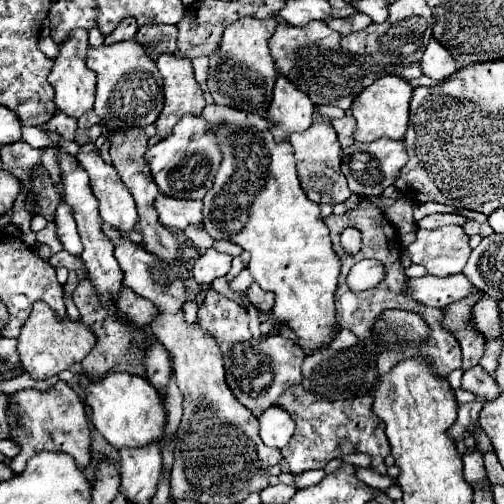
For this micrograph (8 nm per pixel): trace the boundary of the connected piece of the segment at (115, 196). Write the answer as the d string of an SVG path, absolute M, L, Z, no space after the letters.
M94 144L82 146L76 158L90 176L92 192L100 202L102 220L122 234L130 234L136 226L136 204L130 190L118 178L116 168L106 164L98 152L94 152Z

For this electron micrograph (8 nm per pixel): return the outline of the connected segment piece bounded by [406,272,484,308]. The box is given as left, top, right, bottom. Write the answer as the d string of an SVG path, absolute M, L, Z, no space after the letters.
M462 272L454 274L454 276L446 276L446 278L424 276L424 278L416 278L416 280L408 280L406 292L414 300L418 300L426 306L436 306L436 308L444 308L444 306L452 304L454 300L464 300L472 292L478 292L480 296L484 296L484 292L474 288L474 284L470 284L470 280L466 280L466 276Z

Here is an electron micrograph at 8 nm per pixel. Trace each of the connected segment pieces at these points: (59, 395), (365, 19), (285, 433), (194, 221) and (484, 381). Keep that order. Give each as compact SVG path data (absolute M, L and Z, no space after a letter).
M58 382L56 386L52 386L46 392L36 392L36 390L28 390L28 392L18 392L14 396L10 396L10 404L12 404L12 414L22 416L22 426L14 428L14 432L10 434L14 442L18 442L22 446L22 452L12 460L10 468L20 474L26 468L26 462L40 454L40 452L64 452L70 454L80 470L86 470L90 466L90 430L88 430L88 420L86 420L86 410L84 404L80 402L78 394L66 384L66 382Z
M356 12L356 14L348 16L348 18L336 18L336 20L330 20L330 22L328 22L328 26L330 26L332 30L340 32L342 36L352 34L352 32L358 32L358 30L366 28L368 24L372 24L372 20L370 20L370 16L366 16L366 14L362 14L362 12Z
M274 406L260 416L260 438L266 446L284 448L294 434L294 420L290 412Z
M158 194L156 212L158 212L158 220L172 230L184 230L188 226L202 224L202 202L198 200L190 202L190 200L178 200L166 194Z
M480 364L464 372L462 388L470 390L472 394L476 394L482 400L494 400L498 396L498 392L500 392L496 382L490 378L490 374Z

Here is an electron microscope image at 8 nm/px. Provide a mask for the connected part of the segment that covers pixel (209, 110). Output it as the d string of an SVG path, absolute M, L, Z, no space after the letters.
M208 104L202 110L202 116L222 150L222 164L218 168L216 180L210 192L204 196L204 230L214 240L230 240L250 252L250 272L254 280L262 290L276 294L276 304L272 308L274 318L286 322L296 332L298 344L302 348L314 350L328 344L336 336L334 292L338 286L340 260L334 254L328 228L320 216L320 208L308 200L300 188L292 144L288 140L276 142L270 132L274 124L258 114L248 114L220 104Z

